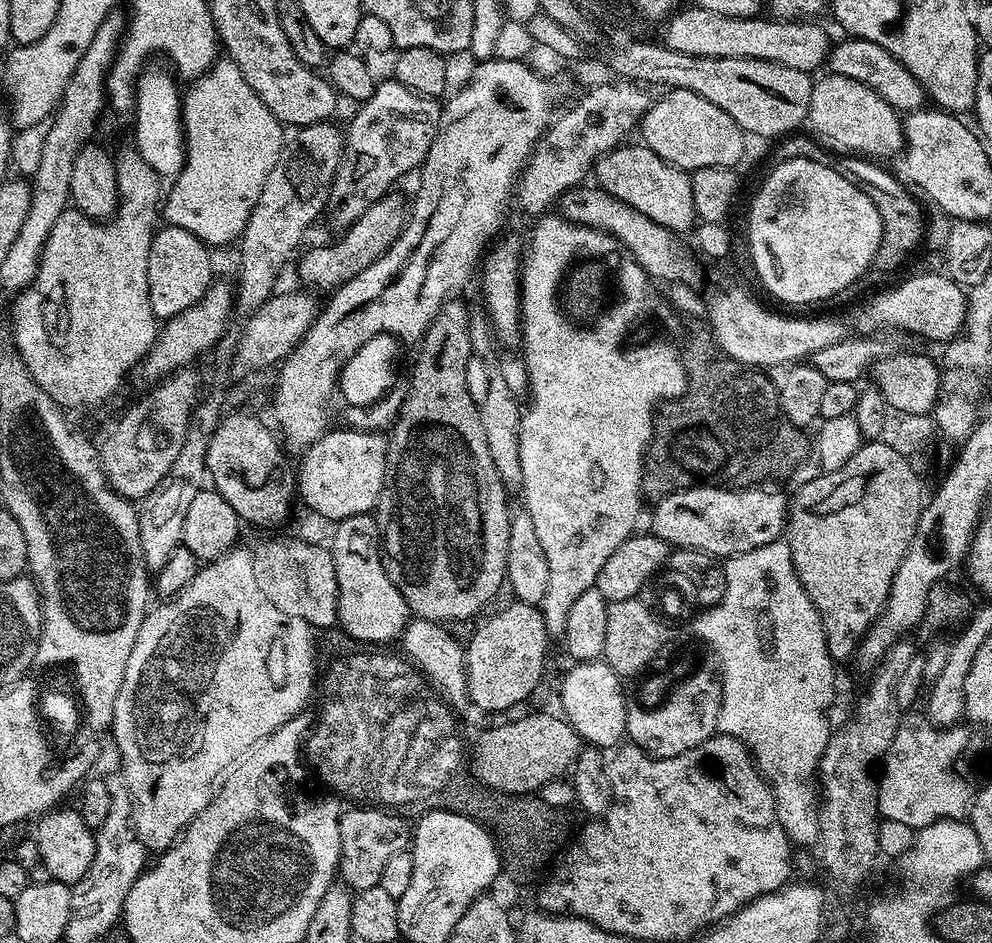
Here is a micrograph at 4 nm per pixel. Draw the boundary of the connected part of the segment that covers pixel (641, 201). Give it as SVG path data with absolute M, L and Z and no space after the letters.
M642 142L625 143L605 152L594 165L595 183L626 206L640 211L658 226L666 227L673 234L691 233L698 223L694 210L694 192L691 175L683 168L667 164Z

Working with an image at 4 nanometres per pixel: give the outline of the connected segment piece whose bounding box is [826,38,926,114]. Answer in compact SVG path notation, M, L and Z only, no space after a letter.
M844 38L841 44L833 43L827 56L826 68L833 76L854 78L854 82L870 86L870 90L877 92L887 104L896 109L897 113L917 112L918 109L925 107L926 93L918 78L914 78L914 74L910 74L910 70L906 70L906 66L902 66L898 58L882 50L878 42Z

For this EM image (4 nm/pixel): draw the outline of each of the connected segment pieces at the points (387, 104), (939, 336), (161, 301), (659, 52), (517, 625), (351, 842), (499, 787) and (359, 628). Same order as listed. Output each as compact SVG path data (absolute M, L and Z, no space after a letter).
M395 78L379 81L371 97L357 110L345 129L344 151L328 194L326 218L338 232L347 231L374 202L391 191L396 180L424 163L443 112L437 99L410 91Z
M924 272L921 276L912 276L889 292L877 291L867 301L869 304L864 312L865 322L881 324L884 328L902 328L916 336L925 336L928 340L951 340L960 332L960 327L968 316L968 297L965 289L955 284L947 274L937 272Z
M168 224L161 227L153 235L152 245L150 246L150 262L146 270L146 282L148 283L148 297L150 306L154 310L157 321L167 322L171 316L182 314L190 306L194 306L204 296L206 290L212 287L214 277L212 277L212 256L209 245L204 244L190 230L182 230L178 226Z
M628 40L617 48L608 48L604 52L604 64L610 71L616 72L617 77L633 81L641 86L648 84L661 84L661 89L671 90L673 88L689 89L692 93L706 98L720 110L733 118L734 122L743 131L752 136L762 138L783 137L793 133L800 124L807 119L810 94L812 93L813 79L809 73L788 68L788 66L762 61L760 59L748 59L742 57L716 57L706 58L702 56L690 56L686 53L676 52L663 42L651 44L648 40Z
M511 603L494 613L485 624L478 625L476 633L466 640L464 669L473 709L504 712L522 703L540 684L550 643L544 613L535 604Z
M352 806L345 811L340 818L340 862L338 865L338 876L343 883L356 892L370 890L379 885L382 878L382 869L386 867L386 861L390 854L405 851L410 844L410 828L404 825L400 816L395 816L395 811L385 810L380 806Z
M532 712L505 724L488 728L476 740L476 776L485 789L505 796L527 796L539 793L540 787L551 780L561 779L576 763L582 741L563 715L551 716L548 712Z
M371 515L351 516L339 521L335 525L336 537L330 543L330 551L334 558L334 570L338 578L338 614L336 615L339 627L344 627L348 636L356 640L365 640L368 646L384 646L387 640L392 640L403 633L410 619L408 603L402 598L398 586L390 582L388 572L384 568L382 555L382 540L378 535L375 519Z

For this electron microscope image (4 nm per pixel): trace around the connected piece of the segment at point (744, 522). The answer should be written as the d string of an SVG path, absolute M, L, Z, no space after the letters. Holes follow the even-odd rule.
M768 486L700 487L704 488L684 488L662 497L652 512L651 531L673 549L693 548L717 558L727 558L766 546L785 535L790 507L787 495L771 492ZM728 500L740 500L740 504L731 508Z

